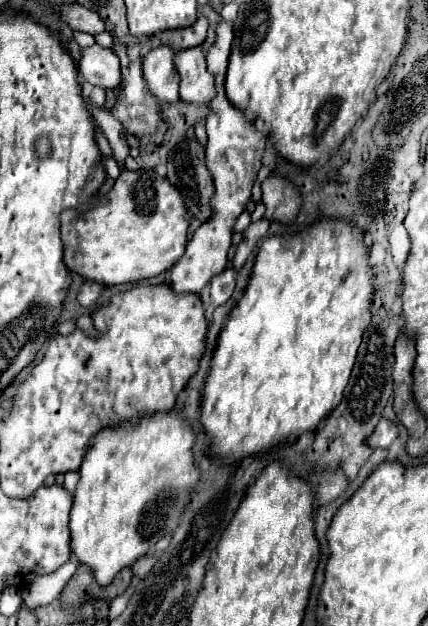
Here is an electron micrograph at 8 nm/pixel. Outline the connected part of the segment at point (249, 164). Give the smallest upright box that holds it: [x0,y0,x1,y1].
[171,20,267,294]

